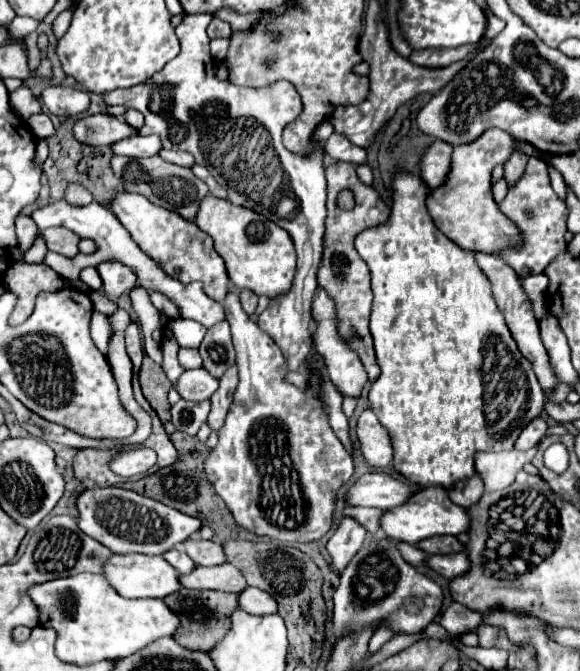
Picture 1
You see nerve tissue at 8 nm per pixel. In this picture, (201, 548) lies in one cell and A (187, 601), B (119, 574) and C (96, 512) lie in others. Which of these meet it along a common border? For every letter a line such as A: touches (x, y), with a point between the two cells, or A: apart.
A: apart
B: apart
C: touches (186, 540)

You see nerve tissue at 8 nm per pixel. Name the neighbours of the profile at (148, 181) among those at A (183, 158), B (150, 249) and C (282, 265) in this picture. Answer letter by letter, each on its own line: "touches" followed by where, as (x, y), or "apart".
A: touches (173, 162)
B: touches (158, 205)
C: touches (199, 206)

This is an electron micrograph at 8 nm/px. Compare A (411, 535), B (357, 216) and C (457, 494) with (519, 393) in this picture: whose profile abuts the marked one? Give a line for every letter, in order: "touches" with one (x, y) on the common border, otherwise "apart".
A: touches (433, 485)
B: touches (371, 290)
C: touches (460, 480)

